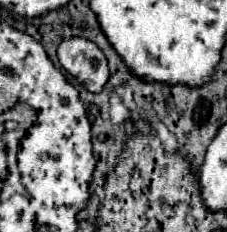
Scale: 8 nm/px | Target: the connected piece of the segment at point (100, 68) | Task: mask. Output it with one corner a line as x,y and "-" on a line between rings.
66,39
58,47
62,69
92,93
102,91
110,73
104,53
88,39

